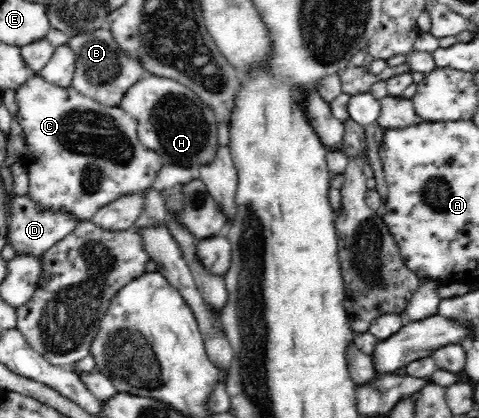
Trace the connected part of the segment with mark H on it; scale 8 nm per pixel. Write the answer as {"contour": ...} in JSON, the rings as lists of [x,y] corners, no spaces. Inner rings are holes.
{"contour":[[[146,75],[127,89],[119,107],[136,119],[140,142],[160,154],[164,166],[207,164],[218,151],[214,111],[192,89],[170,77]]]}

